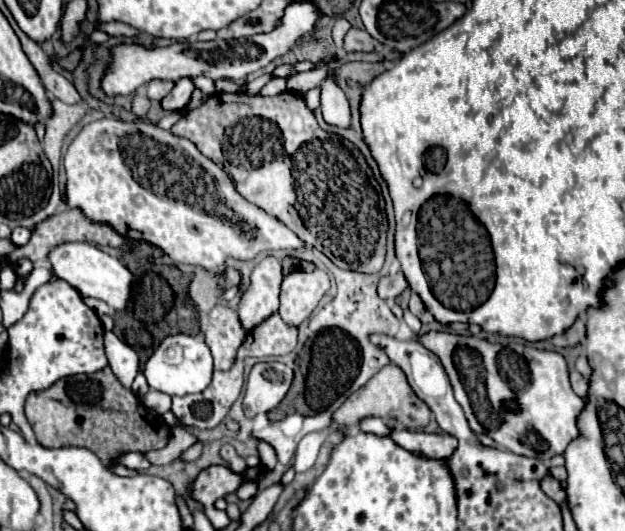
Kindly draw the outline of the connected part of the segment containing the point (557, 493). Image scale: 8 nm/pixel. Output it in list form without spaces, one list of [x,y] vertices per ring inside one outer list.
[[[545,475],[545,477],[541,479],[541,489],[543,489],[543,493],[545,493],[547,497],[551,497],[553,501],[557,501],[557,503],[565,501],[565,491],[561,489],[561,485],[559,485],[559,481],[557,481],[555,477]]]

